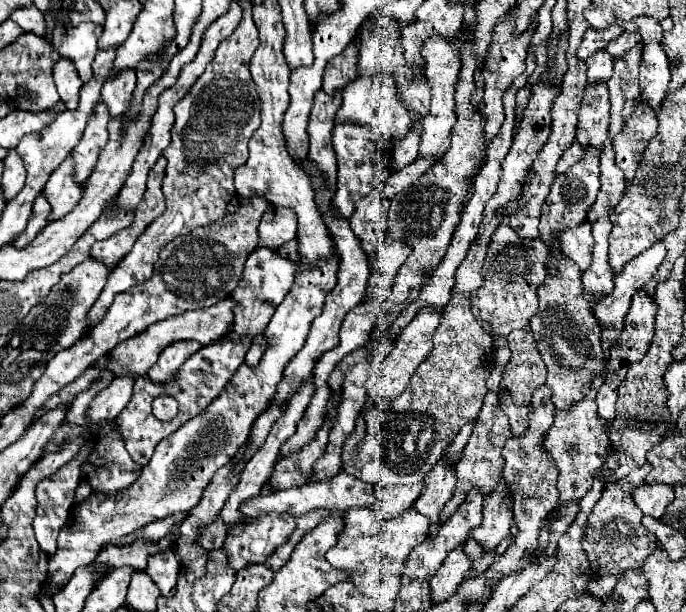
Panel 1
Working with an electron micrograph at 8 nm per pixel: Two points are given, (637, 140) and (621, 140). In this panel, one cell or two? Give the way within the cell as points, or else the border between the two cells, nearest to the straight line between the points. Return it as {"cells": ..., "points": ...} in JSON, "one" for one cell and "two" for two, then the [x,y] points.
{"cells":"one","points":[[629,143]]}

